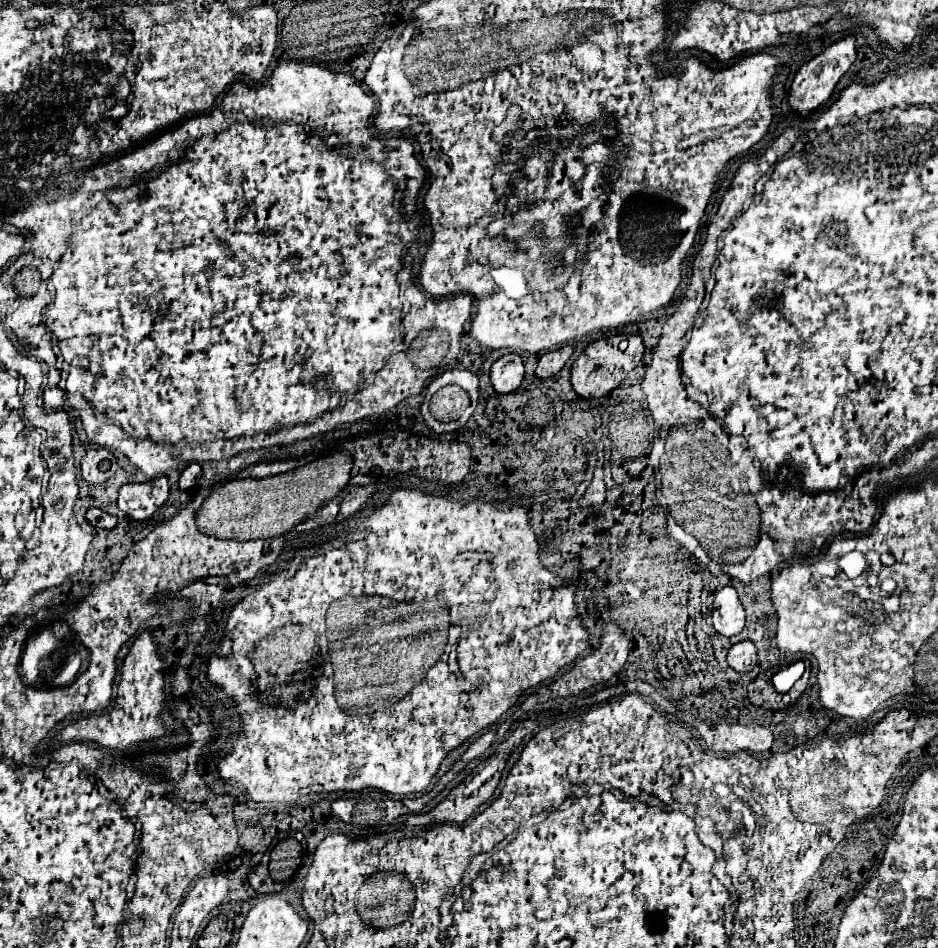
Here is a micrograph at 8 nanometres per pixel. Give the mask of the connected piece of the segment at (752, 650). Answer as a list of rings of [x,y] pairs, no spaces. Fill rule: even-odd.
[[[740,641],[734,643],[728,651],[728,665],[740,673],[752,671],[756,665],[756,647],[752,641]]]

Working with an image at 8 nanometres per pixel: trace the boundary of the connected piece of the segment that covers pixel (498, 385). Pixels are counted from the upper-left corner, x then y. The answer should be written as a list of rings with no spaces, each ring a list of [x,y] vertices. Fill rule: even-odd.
[[[508,353],[502,355],[490,369],[490,379],[492,379],[492,387],[498,393],[512,393],[520,387],[522,379],[524,379],[524,365],[520,355],[516,353]]]

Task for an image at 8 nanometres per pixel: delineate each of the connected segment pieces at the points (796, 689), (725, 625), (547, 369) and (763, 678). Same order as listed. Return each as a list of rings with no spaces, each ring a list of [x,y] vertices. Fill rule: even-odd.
[[[807,659],[803,660],[806,666],[806,670],[804,675],[793,685],[791,691],[788,692],[790,695],[790,703],[795,703],[793,700],[797,700],[799,696],[803,693],[803,691],[807,688],[809,683],[809,678],[811,674],[811,665]]]
[[[724,587],[714,595],[712,619],[714,619],[714,629],[724,637],[732,637],[742,631],[746,621],[746,611],[734,587]]]
[[[564,345],[560,347],[558,351],[550,351],[550,353],[544,353],[538,361],[538,367],[536,367],[536,377],[552,377],[556,375],[564,365],[566,361],[570,359],[572,355],[572,347],[570,345]]]
[[[764,671],[748,685],[748,699],[762,709],[784,709],[784,695],[774,689],[770,677],[772,671]]]

